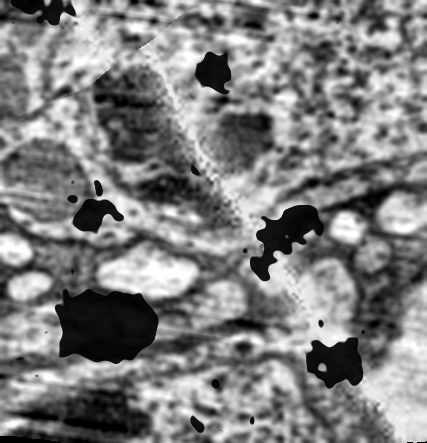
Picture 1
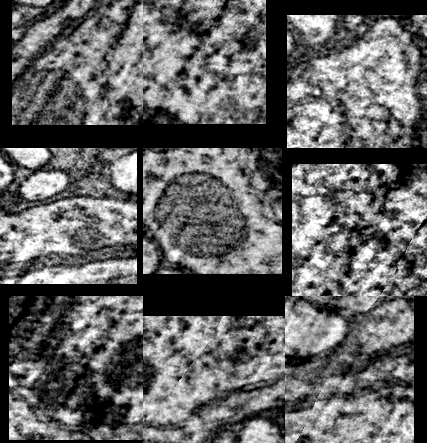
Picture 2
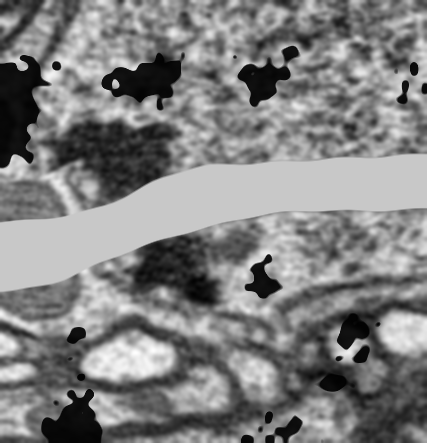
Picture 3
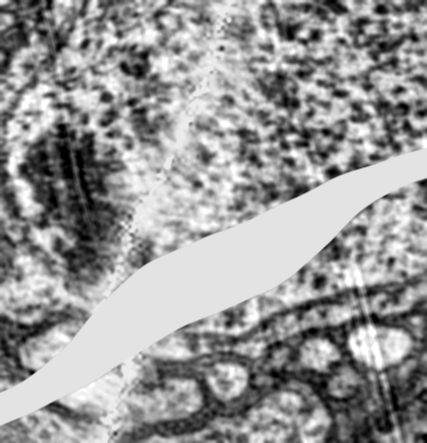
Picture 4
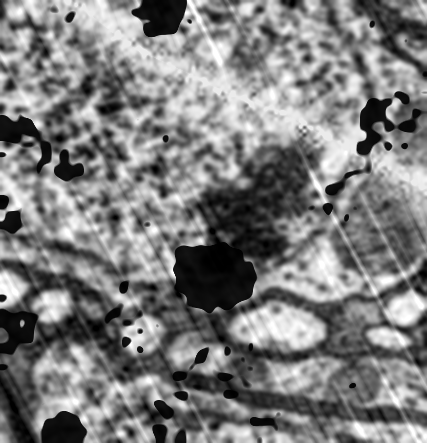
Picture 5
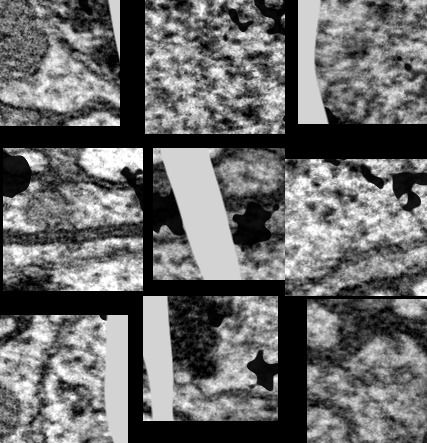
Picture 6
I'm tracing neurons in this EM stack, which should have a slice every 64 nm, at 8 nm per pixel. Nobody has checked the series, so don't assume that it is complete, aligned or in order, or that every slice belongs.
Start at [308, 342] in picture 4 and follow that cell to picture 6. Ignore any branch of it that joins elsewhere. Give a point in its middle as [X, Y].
[412, 303]

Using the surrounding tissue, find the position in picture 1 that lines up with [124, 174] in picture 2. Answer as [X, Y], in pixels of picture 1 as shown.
[113, 279]

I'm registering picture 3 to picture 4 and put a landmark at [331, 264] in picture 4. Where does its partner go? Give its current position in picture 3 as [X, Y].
[364, 254]

